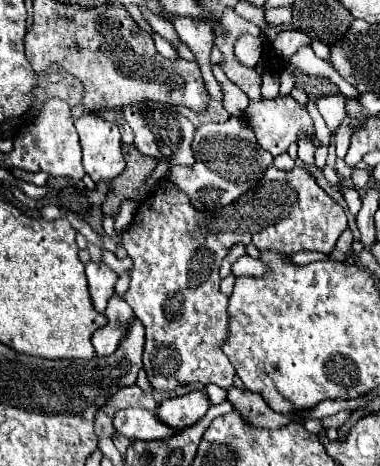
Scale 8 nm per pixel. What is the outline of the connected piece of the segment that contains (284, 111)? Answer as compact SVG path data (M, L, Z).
M283 96L283 98L275 98L275 100L251 102L243 116L245 116L247 124L251 124L251 128L255 130L260 147L269 150L273 156L279 156L279 154L287 152L287 148L293 142L297 142L299 136L304 136L312 141L311 135L315 132L312 119L307 114L307 110L301 108L291 96Z

